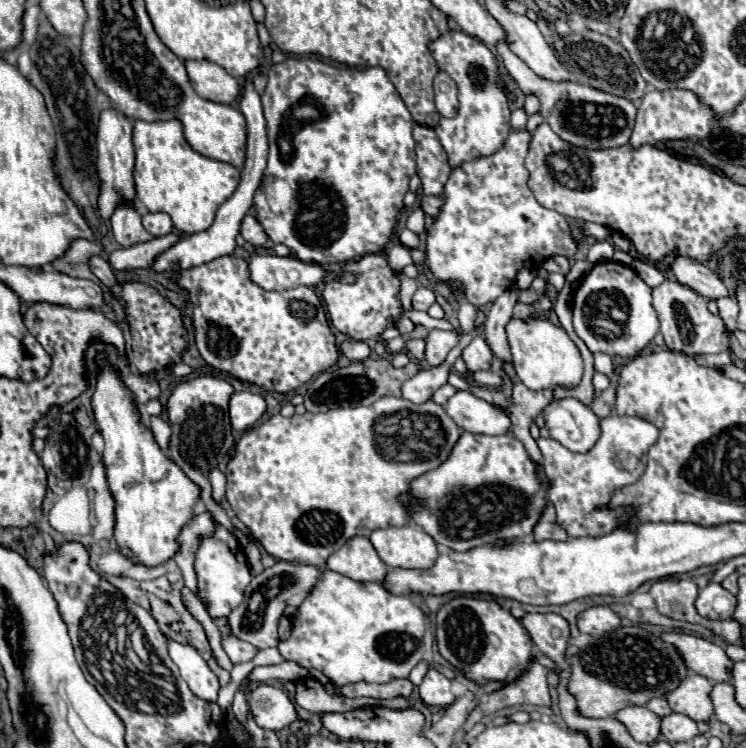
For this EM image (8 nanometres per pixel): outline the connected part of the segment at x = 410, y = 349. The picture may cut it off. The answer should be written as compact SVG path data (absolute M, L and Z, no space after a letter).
M412 338L412 340L408 340L406 342L406 352L410 354L410 356L414 356L416 360L424 360L424 340L420 340L420 338Z

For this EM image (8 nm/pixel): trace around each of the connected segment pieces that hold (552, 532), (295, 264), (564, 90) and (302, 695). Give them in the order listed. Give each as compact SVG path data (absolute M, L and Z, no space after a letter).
M546 502L546 508L540 516L540 522L534 526L534 540L536 542L544 542L544 540L566 540L566 532L562 528L558 528L554 524L554 506L550 502Z
M252 254L248 258L250 280L264 290L288 290L296 286L314 286L326 278L318 264L306 264L292 256Z
M498 44L496 52L502 58L502 64L508 68L510 76L518 82L524 94L536 94L540 98L540 114L550 124L550 128L566 142L584 148L616 148L628 142L636 118L636 106L600 90L594 90L586 84L576 82L548 82L538 78L506 44Z
M304 678L296 682L296 704L316 714L348 712L354 708L368 706L364 698L344 698L344 696L330 694L324 688L324 684L320 684L316 678Z

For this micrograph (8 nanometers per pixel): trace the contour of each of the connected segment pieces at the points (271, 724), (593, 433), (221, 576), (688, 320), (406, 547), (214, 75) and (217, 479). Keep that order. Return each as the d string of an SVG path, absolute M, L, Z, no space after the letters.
M258 684L250 692L250 712L258 726L266 730L282 730L296 720L296 706L290 696L276 686Z
M576 398L552 400L542 416L550 436L572 452L588 452L600 436L600 420Z
M220 524L216 528L214 536L204 538L200 544L200 550L196 554L196 574L198 574L200 596L210 602L210 606L208 606L210 616L228 616L244 600L244 588L252 580L244 548Z
M666 280L664 284L652 288L652 306L658 314L660 332L670 350L694 356L694 354L720 354L730 348L728 332L722 318L710 314L708 302L692 288L674 280Z
M418 526L378 528L370 542L390 568L430 568L438 558L434 538Z
M188 60L186 70L194 90L202 98L218 102L218 104L234 104L238 100L240 84L224 68L206 60L204 62Z
M220 470L210 472L210 482L212 482L212 498L216 504L222 504L224 492L226 492L226 476Z

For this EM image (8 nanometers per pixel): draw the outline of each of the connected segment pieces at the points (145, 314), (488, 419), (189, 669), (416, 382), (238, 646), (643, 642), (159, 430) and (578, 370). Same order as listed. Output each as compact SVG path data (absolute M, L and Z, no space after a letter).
M102 256L90 258L90 270L94 272L94 276L100 278L100 282L104 282L110 290L114 290L126 302L126 312L128 312L128 320L130 320L130 332L132 332L132 362L138 368L138 372L148 374L148 372L170 366L172 360L176 356L180 356L186 346L186 340L182 338L184 326L182 326L180 312L172 304L168 304L166 298L162 298L158 294L158 290L154 290L146 284L124 284L118 288L114 272L112 272L108 260Z
M458 390L444 404L444 410L466 432L506 434L510 428L510 418L504 408L480 400L470 390Z
M168 638L168 654L174 660L174 664L180 670L180 676L186 680L190 690L204 698L204 700L216 700L220 684L216 674L208 668L206 660L198 654L194 646L180 644L172 638Z
M482 324L476 326L472 332L464 334L460 338L459 343L449 352L444 364L440 368L422 368L416 372L416 376L412 376L410 380L406 380L402 384L402 396L410 402L416 404L424 404L426 400L432 398L432 394L446 384L450 371L452 370L455 361L461 356L463 349L472 342L472 338L482 334Z
M212 618L212 622L218 626L220 636L222 636L222 648L234 664L248 662L258 654L256 646L252 646L250 642L240 642L240 638L232 638L232 630L228 630L226 618Z
M642 626L618 628L596 638L570 658L570 666L572 676L568 690L578 702L578 712L590 718L614 716L626 706L646 706L652 698L676 690L676 686L688 676L688 668L676 646L666 644L660 636L650 634Z
M152 416L148 428L150 428L152 434L154 434L154 442L160 446L162 452L166 452L166 448L168 448L168 438L170 438L170 426L168 426L162 418Z
M512 318L506 326L510 350L514 356L514 370L518 380L532 388L556 388L556 386L576 386L582 378L582 356L576 344L568 338L564 328L552 324L546 318L532 318L530 322Z

